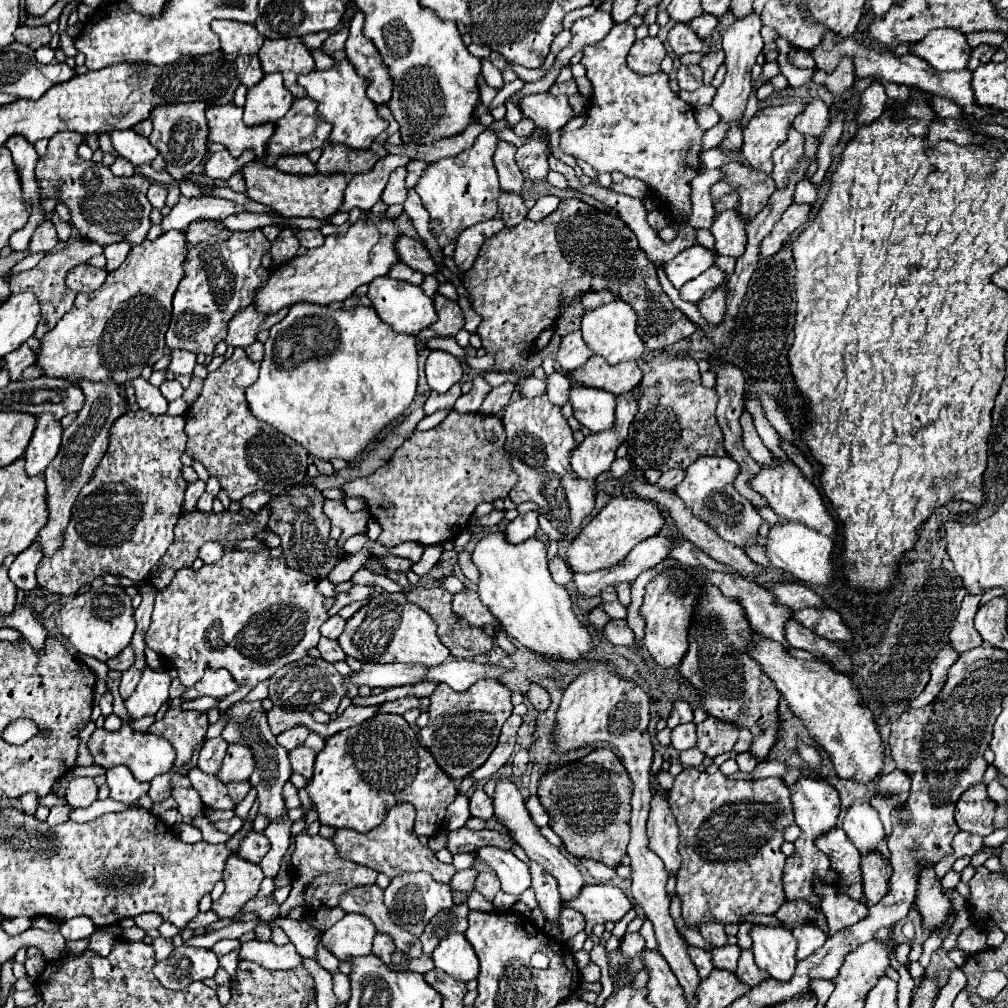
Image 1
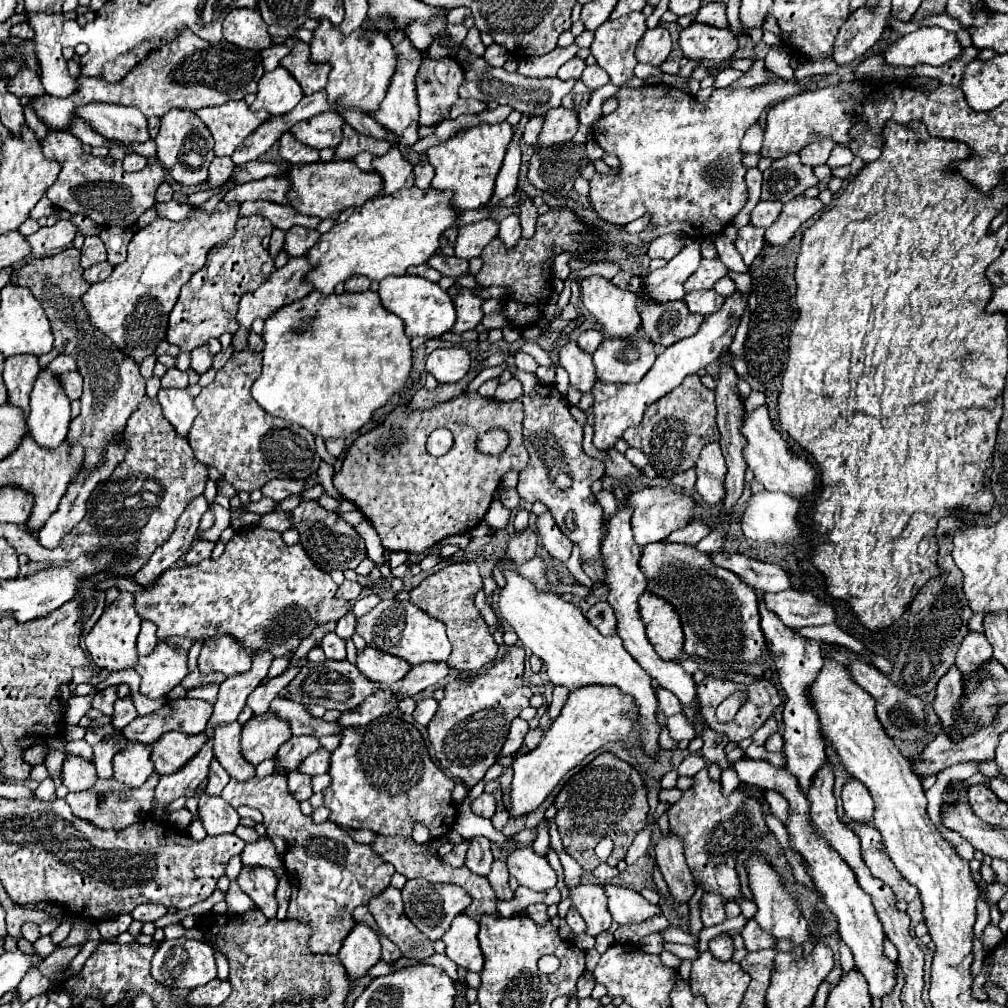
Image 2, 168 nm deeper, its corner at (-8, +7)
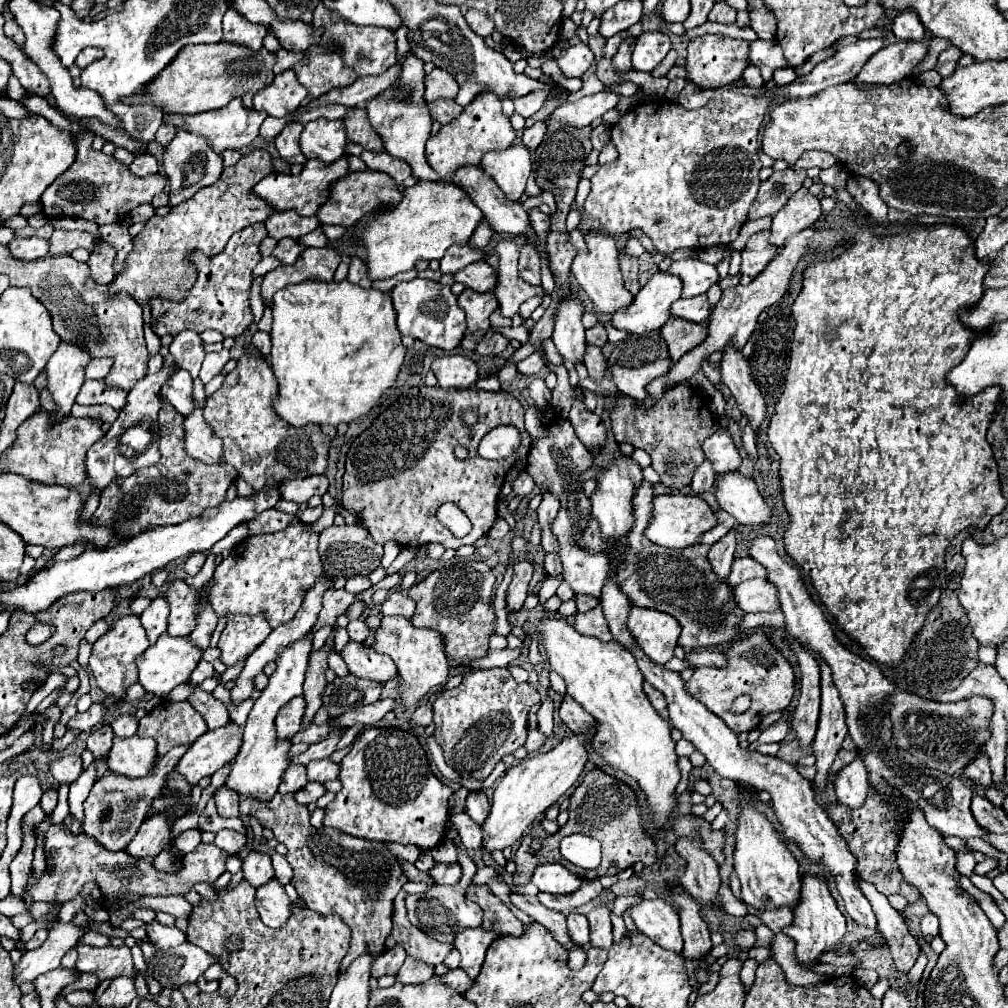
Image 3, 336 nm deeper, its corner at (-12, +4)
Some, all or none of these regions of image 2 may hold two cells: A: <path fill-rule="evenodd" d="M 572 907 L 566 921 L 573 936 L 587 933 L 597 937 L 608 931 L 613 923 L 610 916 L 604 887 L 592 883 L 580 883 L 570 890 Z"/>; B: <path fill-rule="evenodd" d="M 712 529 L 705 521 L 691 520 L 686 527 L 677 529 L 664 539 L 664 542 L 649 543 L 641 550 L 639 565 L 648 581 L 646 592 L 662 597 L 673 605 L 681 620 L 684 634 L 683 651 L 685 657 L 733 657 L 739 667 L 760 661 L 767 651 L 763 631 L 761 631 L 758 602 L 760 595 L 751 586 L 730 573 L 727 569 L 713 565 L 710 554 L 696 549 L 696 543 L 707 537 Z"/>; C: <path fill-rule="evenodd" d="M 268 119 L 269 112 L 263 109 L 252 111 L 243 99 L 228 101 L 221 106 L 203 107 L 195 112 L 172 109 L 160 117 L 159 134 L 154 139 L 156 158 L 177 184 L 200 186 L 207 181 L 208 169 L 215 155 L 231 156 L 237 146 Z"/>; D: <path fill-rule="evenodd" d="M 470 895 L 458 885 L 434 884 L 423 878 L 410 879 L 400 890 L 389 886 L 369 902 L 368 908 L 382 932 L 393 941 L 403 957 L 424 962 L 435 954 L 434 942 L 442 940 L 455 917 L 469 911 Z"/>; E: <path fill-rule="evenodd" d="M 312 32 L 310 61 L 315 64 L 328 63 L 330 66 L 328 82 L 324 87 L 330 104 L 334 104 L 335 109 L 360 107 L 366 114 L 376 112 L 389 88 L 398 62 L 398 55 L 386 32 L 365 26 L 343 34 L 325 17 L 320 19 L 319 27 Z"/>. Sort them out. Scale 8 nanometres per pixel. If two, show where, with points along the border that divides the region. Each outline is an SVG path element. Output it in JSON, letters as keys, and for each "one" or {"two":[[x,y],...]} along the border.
{"A":{"two":[[572,906],[584,920],[586,931]]},"B":{"two":[[664,542],[681,542],[695,546]]},"C":{"two":[[194,112],[206,126],[212,137],[213,152],[215,154]]},"D":{"two":[[402,890],[401,899],[404,914],[428,938],[434,941]]},"E":"one"}

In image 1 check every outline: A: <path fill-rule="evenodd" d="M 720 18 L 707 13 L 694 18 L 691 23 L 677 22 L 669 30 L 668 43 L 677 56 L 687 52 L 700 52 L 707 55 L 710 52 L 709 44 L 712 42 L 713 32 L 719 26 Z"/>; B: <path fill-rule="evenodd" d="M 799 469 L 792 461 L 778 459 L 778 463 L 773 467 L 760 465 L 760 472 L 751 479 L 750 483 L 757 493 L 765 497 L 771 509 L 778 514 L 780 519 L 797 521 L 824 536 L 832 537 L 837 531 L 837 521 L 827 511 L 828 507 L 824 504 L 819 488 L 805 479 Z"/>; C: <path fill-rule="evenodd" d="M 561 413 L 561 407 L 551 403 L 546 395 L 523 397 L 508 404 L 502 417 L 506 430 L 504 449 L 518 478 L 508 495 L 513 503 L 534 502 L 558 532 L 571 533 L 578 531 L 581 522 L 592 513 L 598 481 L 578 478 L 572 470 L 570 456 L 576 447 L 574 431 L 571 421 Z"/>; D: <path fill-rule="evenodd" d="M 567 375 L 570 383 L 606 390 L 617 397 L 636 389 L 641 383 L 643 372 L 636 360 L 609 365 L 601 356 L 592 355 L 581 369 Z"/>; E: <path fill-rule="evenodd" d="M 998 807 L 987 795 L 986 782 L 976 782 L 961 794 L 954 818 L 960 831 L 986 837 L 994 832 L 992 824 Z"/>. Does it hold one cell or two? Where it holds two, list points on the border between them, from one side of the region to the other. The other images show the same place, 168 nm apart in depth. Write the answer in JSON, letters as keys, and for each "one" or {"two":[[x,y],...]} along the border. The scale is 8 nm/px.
{"A":{"two":[[689,23],[689,27],[708,44]]},"B":"one","C":"one","D":"one","E":"one"}

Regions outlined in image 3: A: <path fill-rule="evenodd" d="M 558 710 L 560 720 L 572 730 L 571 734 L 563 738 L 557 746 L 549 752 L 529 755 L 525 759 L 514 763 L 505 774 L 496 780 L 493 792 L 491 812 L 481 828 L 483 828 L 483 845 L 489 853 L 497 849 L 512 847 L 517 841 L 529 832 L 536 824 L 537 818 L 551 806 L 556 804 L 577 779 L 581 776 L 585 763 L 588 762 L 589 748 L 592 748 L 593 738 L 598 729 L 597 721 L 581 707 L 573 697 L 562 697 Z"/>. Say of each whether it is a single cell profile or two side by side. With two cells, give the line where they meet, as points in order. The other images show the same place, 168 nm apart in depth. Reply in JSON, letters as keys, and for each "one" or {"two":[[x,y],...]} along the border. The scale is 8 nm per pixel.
{"A":{"two":[[594,721],[590,729],[578,732],[572,731]]}}

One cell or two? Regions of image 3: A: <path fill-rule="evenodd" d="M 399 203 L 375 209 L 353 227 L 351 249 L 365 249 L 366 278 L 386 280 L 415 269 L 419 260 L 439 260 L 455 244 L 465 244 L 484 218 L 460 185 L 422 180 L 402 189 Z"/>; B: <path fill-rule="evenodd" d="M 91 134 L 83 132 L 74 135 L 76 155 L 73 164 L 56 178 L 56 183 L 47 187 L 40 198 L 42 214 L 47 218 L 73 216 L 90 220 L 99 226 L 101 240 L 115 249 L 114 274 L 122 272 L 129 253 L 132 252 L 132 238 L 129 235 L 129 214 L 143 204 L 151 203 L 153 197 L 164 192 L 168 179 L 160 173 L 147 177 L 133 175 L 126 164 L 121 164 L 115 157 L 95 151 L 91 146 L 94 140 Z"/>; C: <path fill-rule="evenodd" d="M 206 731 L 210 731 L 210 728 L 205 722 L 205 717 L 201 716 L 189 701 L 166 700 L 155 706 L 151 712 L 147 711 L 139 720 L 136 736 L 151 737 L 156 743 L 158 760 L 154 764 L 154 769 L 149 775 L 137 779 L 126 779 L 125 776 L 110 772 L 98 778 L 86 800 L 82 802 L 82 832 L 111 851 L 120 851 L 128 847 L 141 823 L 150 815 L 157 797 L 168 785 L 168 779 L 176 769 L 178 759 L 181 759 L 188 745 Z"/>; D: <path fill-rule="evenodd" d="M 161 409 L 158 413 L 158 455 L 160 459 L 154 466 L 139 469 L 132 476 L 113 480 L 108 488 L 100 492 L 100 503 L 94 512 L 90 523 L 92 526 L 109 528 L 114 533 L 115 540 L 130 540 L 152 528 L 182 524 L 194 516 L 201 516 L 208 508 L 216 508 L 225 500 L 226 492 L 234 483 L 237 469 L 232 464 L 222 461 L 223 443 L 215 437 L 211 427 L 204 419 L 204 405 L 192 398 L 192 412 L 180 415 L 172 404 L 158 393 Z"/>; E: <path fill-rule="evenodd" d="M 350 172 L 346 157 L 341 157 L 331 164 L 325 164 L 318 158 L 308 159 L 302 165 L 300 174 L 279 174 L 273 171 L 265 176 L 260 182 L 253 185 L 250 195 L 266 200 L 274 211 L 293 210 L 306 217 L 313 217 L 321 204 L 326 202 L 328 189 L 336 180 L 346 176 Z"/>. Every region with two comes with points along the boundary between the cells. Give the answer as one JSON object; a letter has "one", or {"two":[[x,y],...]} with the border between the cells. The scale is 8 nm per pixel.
{"A":"one","B":{"two":[[126,222],[112,224],[99,225]]},"C":{"two":[[187,745],[177,745],[158,757]]},"D":{"two":[[184,415],[181,428],[185,452],[190,457],[207,463],[221,462]]},"E":"one"}

